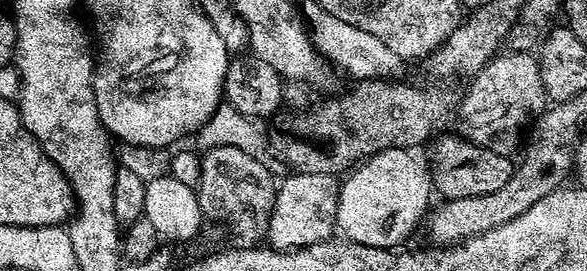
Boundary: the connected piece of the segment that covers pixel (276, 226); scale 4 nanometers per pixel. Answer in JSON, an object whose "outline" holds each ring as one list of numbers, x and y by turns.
{"outline":[[293,172,285,181,280,181,277,197,274,200,274,208,271,210,269,218,268,247,276,248,279,252,291,252,299,248,315,246,334,235,334,208,337,205,338,185,335,182,333,184,333,179,332,175,320,176,306,172]]}

